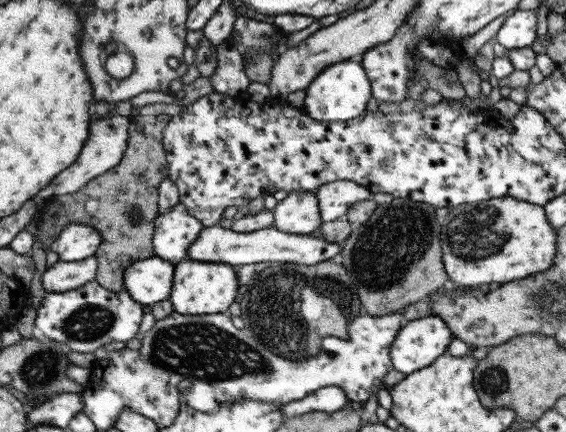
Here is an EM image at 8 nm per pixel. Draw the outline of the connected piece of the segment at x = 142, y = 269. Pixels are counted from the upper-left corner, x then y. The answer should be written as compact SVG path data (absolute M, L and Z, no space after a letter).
M155 255L132 262L124 273L124 289L142 305L151 305L171 295L175 264Z

